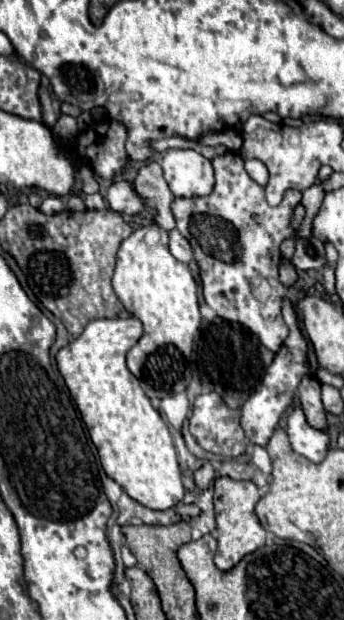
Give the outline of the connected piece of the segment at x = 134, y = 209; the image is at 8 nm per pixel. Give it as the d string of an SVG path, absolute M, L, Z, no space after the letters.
M112 181L110 187L106 189L106 203L112 211L122 213L122 215L138 215L146 209L144 199L136 193L134 185L130 181Z

